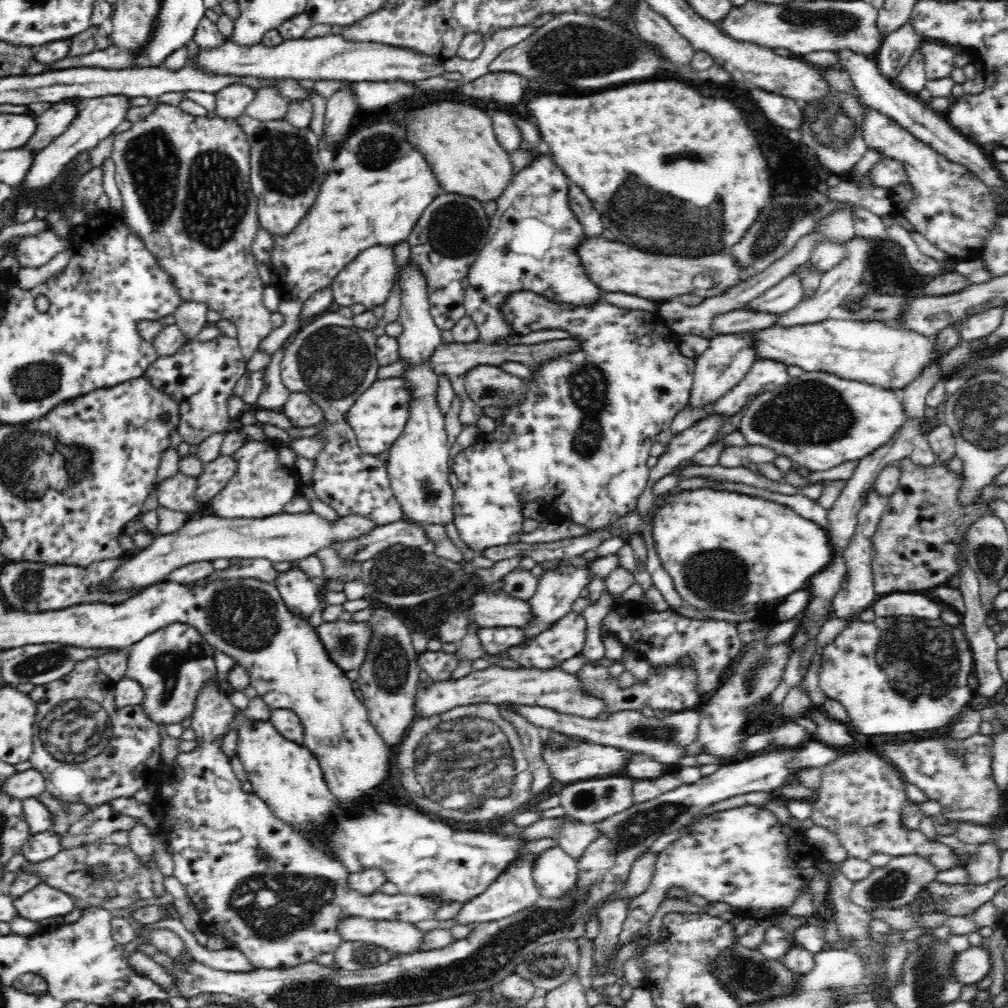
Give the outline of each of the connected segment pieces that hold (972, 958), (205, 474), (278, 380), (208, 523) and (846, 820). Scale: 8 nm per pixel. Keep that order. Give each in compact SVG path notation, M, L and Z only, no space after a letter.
M984 945L970 946L968 950L956 954L952 962L954 977L962 984L974 984L990 974L990 953Z
M220 455L212 462L204 463L202 474L196 478L196 501L208 507L214 498L228 484L236 470L236 462L232 455Z
M280 347L274 354L270 354L270 364L266 368L262 368L264 371L264 388L262 388L262 394L258 396L258 402L255 405L257 410L280 411L288 400L291 392L286 388L281 377L284 349Z
M310 512L298 514L280 513L257 519L220 518L214 514L205 517L190 517L178 529L178 532L158 535L151 545L144 549L135 549L124 557L124 562L114 570L112 578L104 582L104 591L117 591L146 588L156 583L166 582L167 576L176 568L200 562L203 560L218 560L218 558L267 558L273 563L287 564L290 561L300 561L306 556L316 554L322 548L328 548L336 542L356 540L376 528L376 523L370 518L358 514L338 516L333 522Z
M872 750L842 756L821 770L822 778L809 818L815 825L833 832L849 857L868 860L874 852L892 857L920 855L939 871L961 866L950 847L928 839L918 829L908 830L902 825L902 807L909 800L904 780L894 766Z

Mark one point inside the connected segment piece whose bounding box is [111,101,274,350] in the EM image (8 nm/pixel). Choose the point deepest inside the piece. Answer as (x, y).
(185, 181)

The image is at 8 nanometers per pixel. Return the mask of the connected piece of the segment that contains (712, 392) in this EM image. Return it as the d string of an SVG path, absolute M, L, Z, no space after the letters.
M751 331L720 334L709 339L706 350L695 358L689 405L710 406L710 404L714 404L718 398L728 394L749 373L749 368L755 360L753 334L751 334Z

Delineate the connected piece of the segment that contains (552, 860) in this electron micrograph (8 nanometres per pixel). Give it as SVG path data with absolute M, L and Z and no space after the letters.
M550 848L534 859L532 876L539 893L546 899L560 899L576 888L576 859L560 848Z

